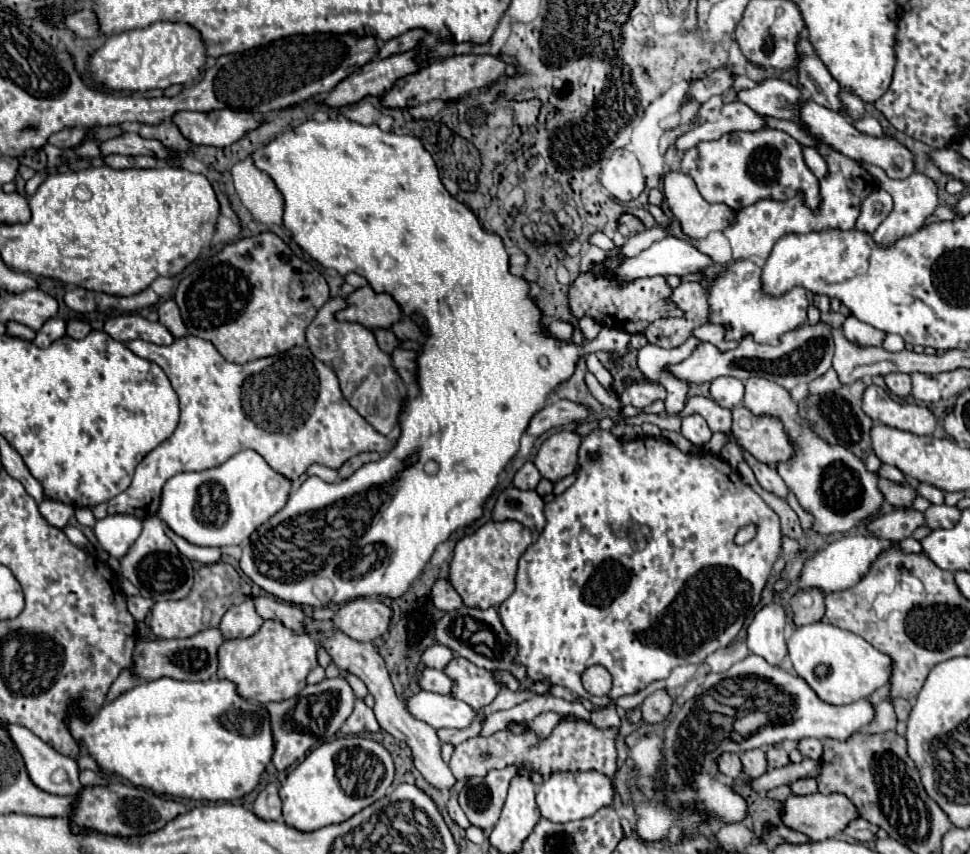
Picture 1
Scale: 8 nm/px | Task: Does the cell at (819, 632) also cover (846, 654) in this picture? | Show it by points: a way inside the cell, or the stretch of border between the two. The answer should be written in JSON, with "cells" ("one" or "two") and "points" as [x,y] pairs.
{"cells":"one","points":[[832,641]]}

